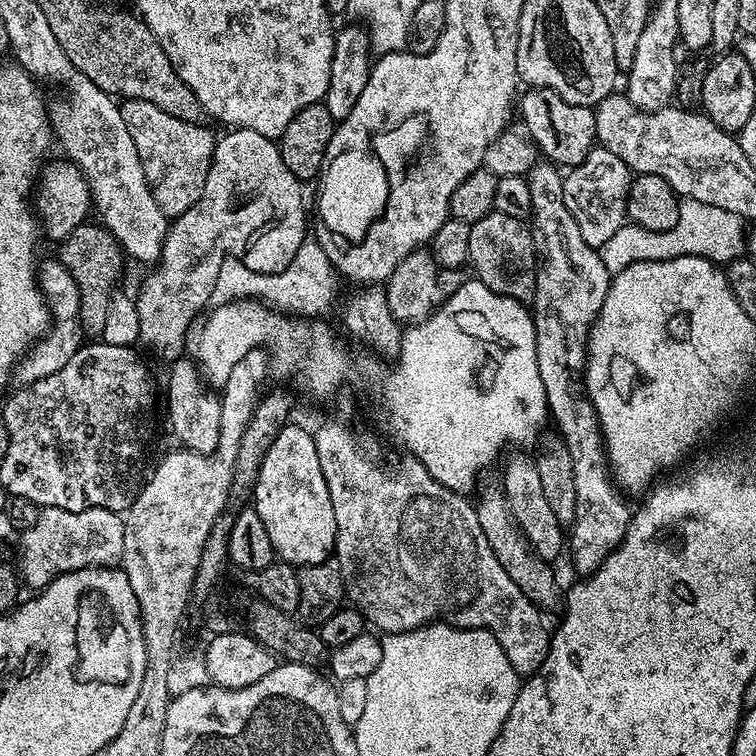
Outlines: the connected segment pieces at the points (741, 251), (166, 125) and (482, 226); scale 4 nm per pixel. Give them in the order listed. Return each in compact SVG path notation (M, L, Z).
M687 198L681 199L679 203L680 213L678 214L678 222L673 229L666 230L665 232L651 232L648 229L640 228L637 224L627 222L624 223L620 230L615 231L615 233L611 235L610 240L606 242L604 247L599 249L600 257L602 258L602 262L606 266L606 270L608 271L608 273L615 274L617 272L621 272L622 270L626 270L626 268L634 262L646 262L647 260L673 260L674 258L678 258L679 256L704 256L707 258L707 260L713 261L717 265L724 266L727 265L729 262L735 260L737 257L743 257L745 255L746 224L745 221L740 219L740 216L738 214L730 214L730 210L722 210L718 206L710 206L706 202L698 202L697 200L690 200Z
M124 100L120 104L120 113L126 122L126 130L130 130L130 138L134 138L154 202L158 202L170 218L186 214L186 210L204 195L208 172L214 166L217 137L212 137L211 130L204 128L203 123L182 122L182 118L174 118L174 114L158 110L154 102Z
M495 210L486 214L486 218L478 218L470 230L468 258L475 279L490 286L490 290L525 302L536 295L538 244L533 229L525 221Z

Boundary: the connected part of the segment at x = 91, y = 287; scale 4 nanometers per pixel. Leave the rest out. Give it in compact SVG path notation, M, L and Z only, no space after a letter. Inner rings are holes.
M99 222L79 224L67 238L59 241L58 248L60 248L58 259L66 266L66 270L70 270L70 274L74 274L74 282L78 282L80 326L89 337L100 338L106 327L107 319L110 315L110 308L113 306L113 296L118 292L118 285L121 283L121 277L124 274L126 253L116 240L116 235L113 232L109 232Z

